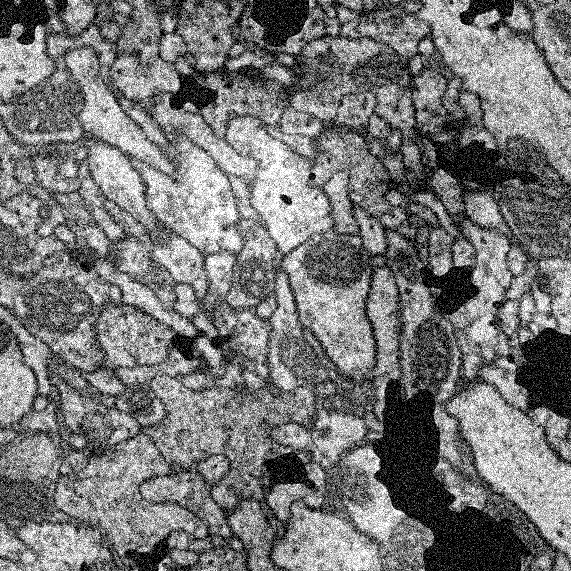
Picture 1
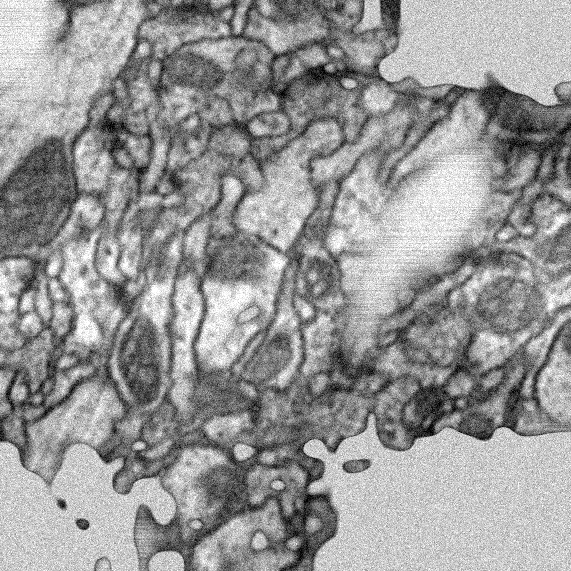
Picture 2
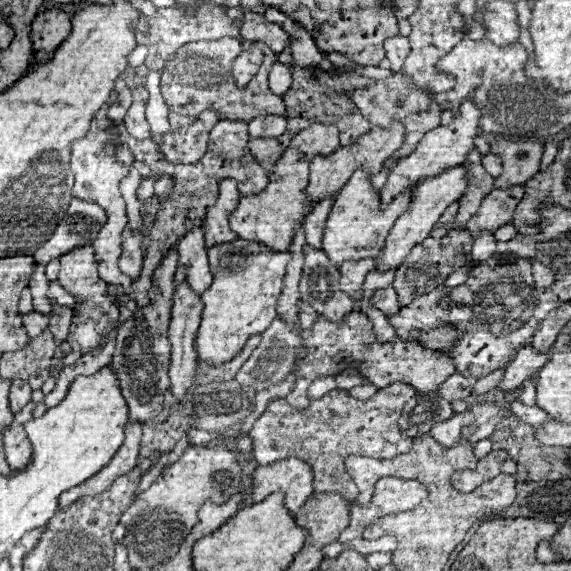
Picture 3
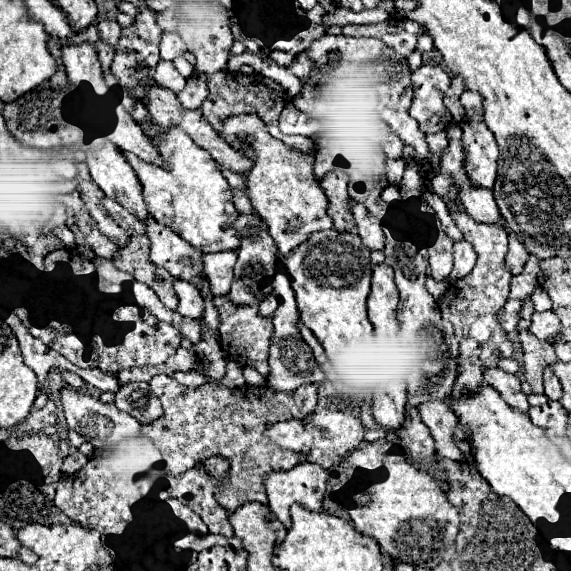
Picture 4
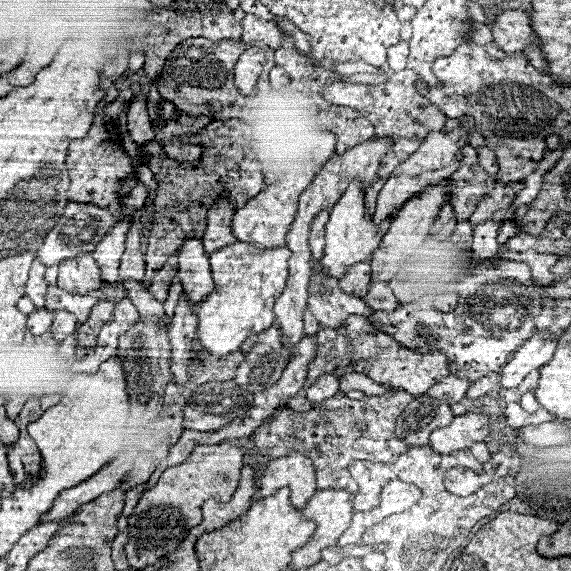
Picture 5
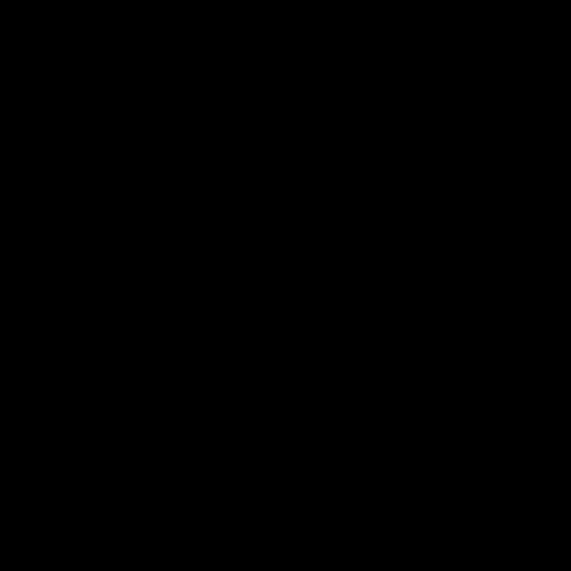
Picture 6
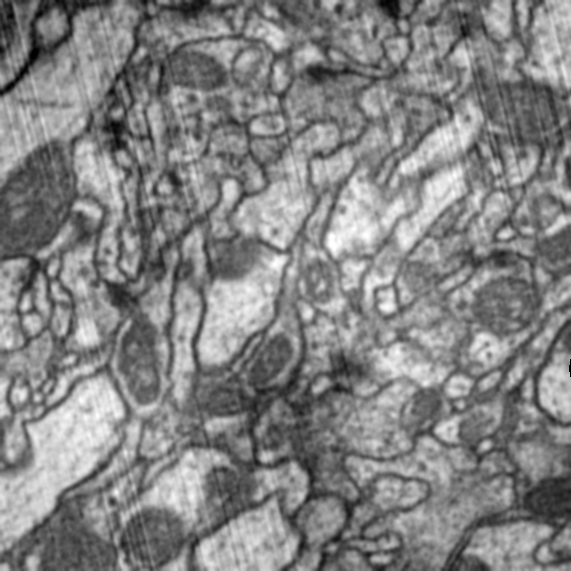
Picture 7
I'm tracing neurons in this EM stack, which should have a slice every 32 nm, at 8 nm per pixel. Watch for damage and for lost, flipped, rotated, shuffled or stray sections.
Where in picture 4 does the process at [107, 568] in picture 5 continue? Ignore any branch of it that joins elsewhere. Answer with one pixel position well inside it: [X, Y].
[498, 554]

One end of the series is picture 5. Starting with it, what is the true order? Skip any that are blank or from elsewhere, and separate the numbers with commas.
5, 3, 7, 2, 1, 4

